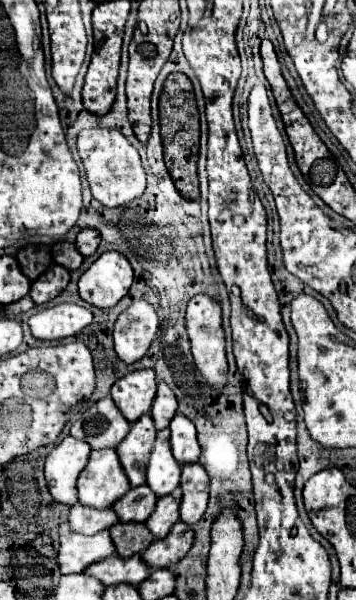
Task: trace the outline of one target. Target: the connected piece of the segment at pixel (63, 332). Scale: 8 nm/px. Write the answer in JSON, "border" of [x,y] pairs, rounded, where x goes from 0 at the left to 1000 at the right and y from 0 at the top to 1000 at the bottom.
{"border":[[[160,507],[81,530],[87,557],[110,567],[166,567],[211,560],[261,533],[256,517],[216,507]]]}

